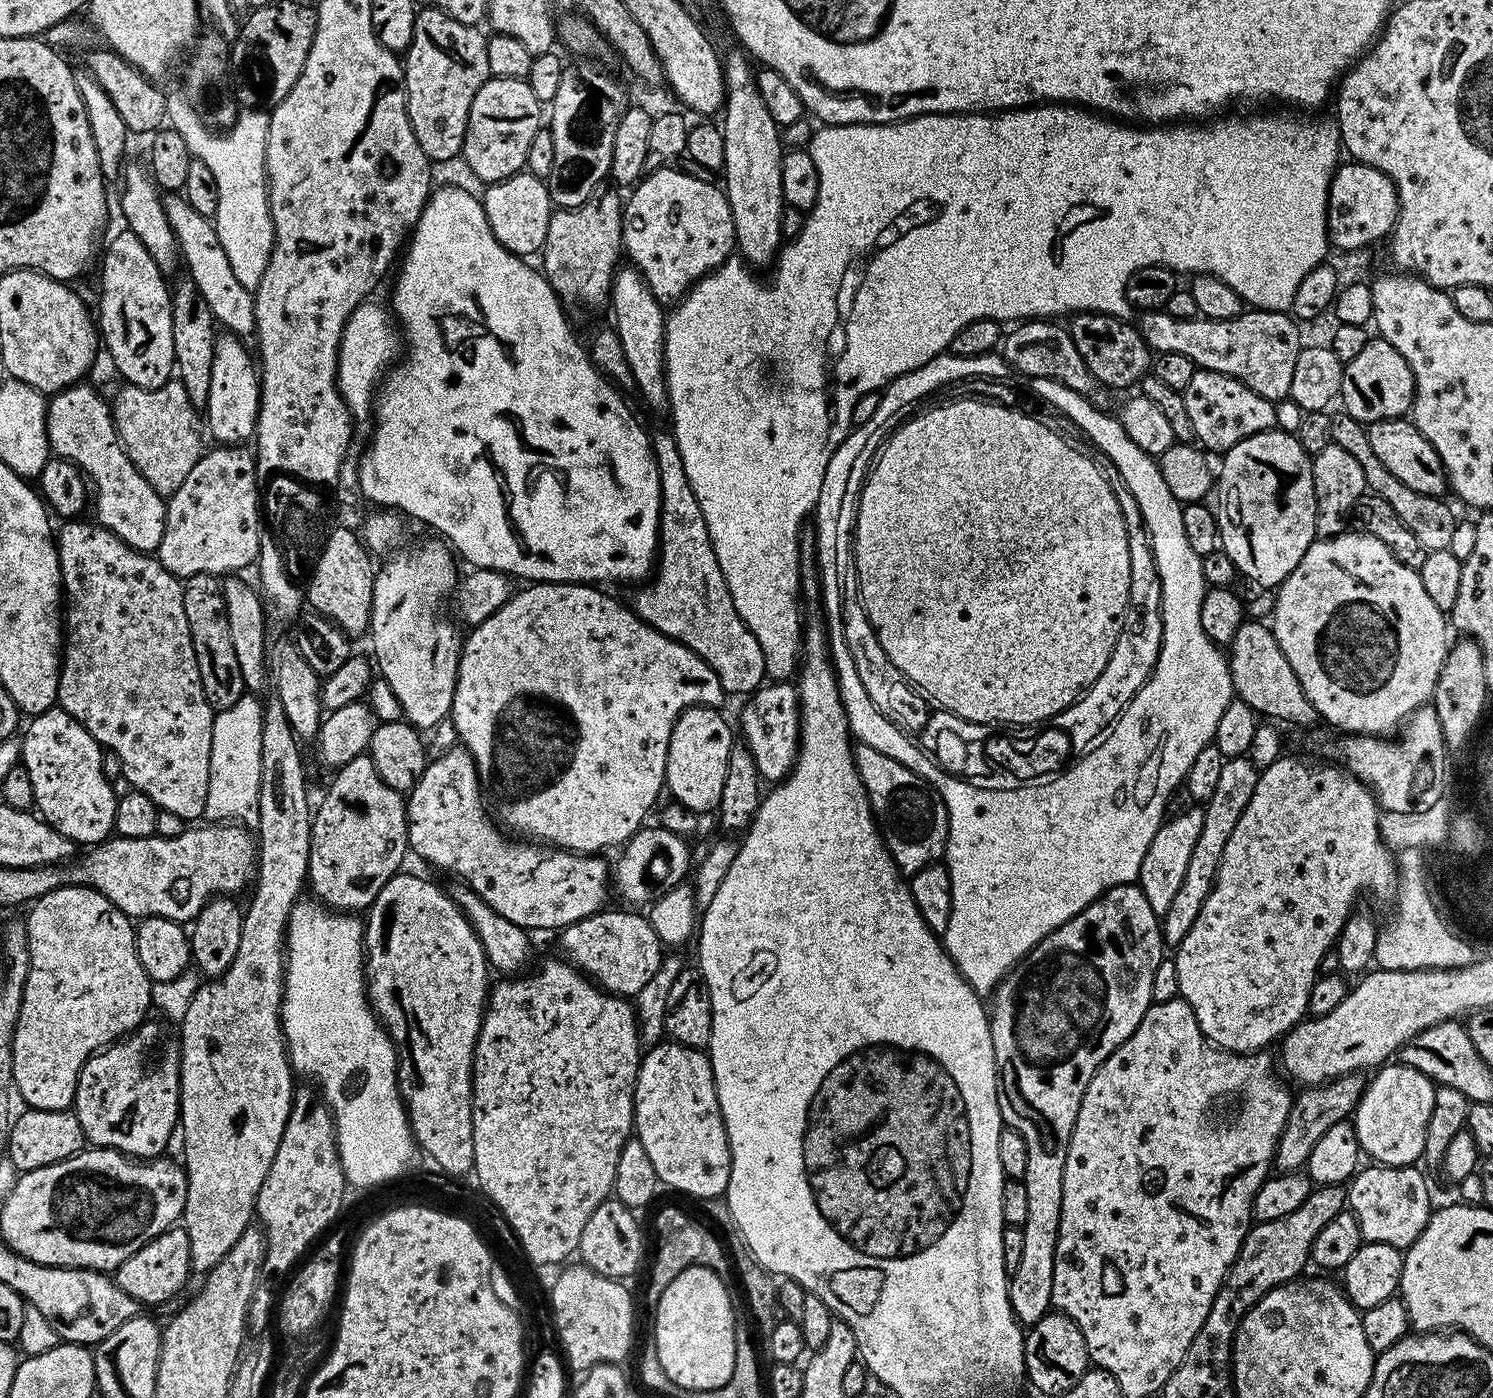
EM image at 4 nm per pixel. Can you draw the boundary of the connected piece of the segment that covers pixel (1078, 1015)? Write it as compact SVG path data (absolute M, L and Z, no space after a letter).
M1139 883L1119 884L1118 887L1112 888L1104 895L1099 896L1090 906L1086 906L1086 910L1074 914L1074 918L1070 918L1070 922L1066 922L1062 926L1058 926L1058 930L1046 934L1046 938L1042 938L1042 942L1038 942L1038 946L1031 948L1028 951L1028 955L996 985L991 993L990 1023L992 1026L992 1041L994 1042L998 1084L1002 1089L1000 1119L1007 1127L1018 1130L1018 1134L1022 1134L1022 1138L1026 1142L1026 1150L1028 1151L1026 1174L1023 1178L1026 1186L1028 1210L1026 1222L1022 1226L1026 1243L1022 1245L1022 1262L1018 1262L1018 1266L1011 1269L1008 1282L1010 1306L1021 1325L1031 1326L1037 1324L1052 1308L1054 1254L1056 1253L1058 1226L1060 1225L1060 1215L1062 1214L1062 1174L1066 1170L1066 1150L1070 1146L1074 1122L1078 1118L1078 1106L1082 1106L1082 1094L1086 1094L1086 1086L1090 1086L1090 1078L1094 1078L1094 1074L1100 1069L1102 1062L1106 1062L1106 1058L1110 1058L1110 1054L1114 1050L1118 1050L1118 1046L1122 1046L1126 1042L1126 1038L1130 1038L1130 1034L1134 1034L1138 1022L1142 1022L1146 1010L1152 1004L1154 970L1158 970L1160 963L1166 959L1166 952L1164 952L1166 951L1166 945L1164 936L1160 932L1161 923L1161 917L1156 916L1154 910L1150 910L1150 902L1146 902L1146 894L1142 894Z

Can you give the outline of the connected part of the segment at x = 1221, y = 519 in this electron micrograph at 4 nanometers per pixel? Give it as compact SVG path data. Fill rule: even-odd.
M1273 430L1238 442L1221 460L1214 484L1219 547L1234 558L1243 579L1245 576L1260 588L1275 590L1317 539L1312 456L1293 433Z

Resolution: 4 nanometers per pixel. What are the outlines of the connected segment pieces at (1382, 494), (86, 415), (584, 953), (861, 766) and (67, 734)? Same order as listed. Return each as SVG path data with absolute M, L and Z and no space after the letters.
M1343 410L1333 411L1330 422L1330 438L1333 444L1342 446L1346 454L1352 455L1358 461L1358 467L1362 469L1364 483L1367 491L1373 496L1382 498L1410 526L1410 531L1422 542L1422 546L1429 552L1442 552L1450 546L1450 538L1454 535L1454 526L1456 525L1457 513L1452 513L1452 508L1447 504L1447 499L1439 496L1427 496L1418 494L1410 490L1410 486L1405 486L1403 482L1398 482L1386 466L1382 466L1382 461L1374 454L1374 449L1368 441L1368 430L1359 420L1355 420L1348 412Z
M87 382L64 388L47 401L45 426L48 444L57 457L65 457L76 464L96 487L95 523L108 528L132 548L149 554L155 553L164 533L165 497L159 496L138 474L134 462L124 453L116 435L112 405L103 400Z
M624 911L628 912L596 912L590 918L582 918L566 926L559 933L560 948L565 952L561 953L593 984L614 996L634 998L657 973L666 948L643 911Z
M857 743L854 751L856 769L860 771L864 788L868 791L868 800L872 803L872 815L880 826L884 845L890 850L896 867L905 877L911 878L918 870L922 870L927 864L939 861L947 853L948 811L944 805L944 797L940 792L936 793L931 788L932 784L923 780L914 770L902 766L897 760L891 760L888 756L881 756L878 750Z
M54 706L27 721L28 729L22 732L22 763L30 774L34 786L35 807L73 845L103 844L114 832L114 814L118 792L112 789L104 773L102 749L78 724L69 712Z

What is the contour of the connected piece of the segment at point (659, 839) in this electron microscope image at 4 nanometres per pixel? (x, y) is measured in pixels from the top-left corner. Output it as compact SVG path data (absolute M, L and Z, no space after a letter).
M659 826L639 828L628 843L619 849L620 857L617 858L616 864L614 860L615 895L617 892L628 903L625 905L648 906L672 888L683 885L694 864L694 856L692 860L688 844L689 841L685 837L670 834L670 830Z

